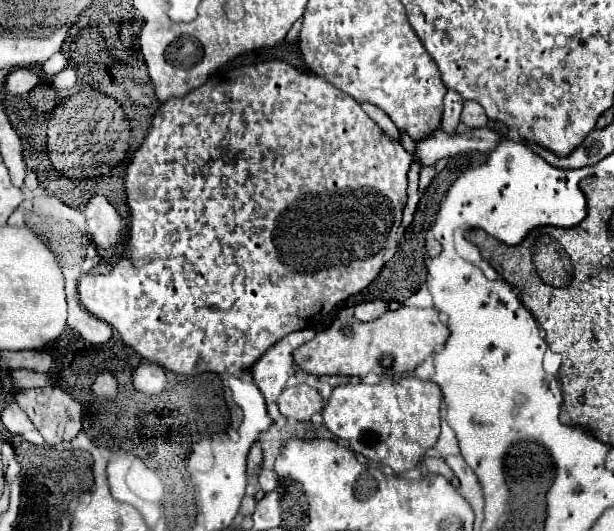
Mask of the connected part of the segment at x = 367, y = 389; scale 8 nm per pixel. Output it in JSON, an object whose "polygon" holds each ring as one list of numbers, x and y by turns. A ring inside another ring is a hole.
{"polygon":[[416,375,400,379,382,379,376,385,348,383,338,385,324,411,324,425,364,459,390,467,396,475,414,469,424,453,434,447,440,435,442,391,436,383,422,381]]}

